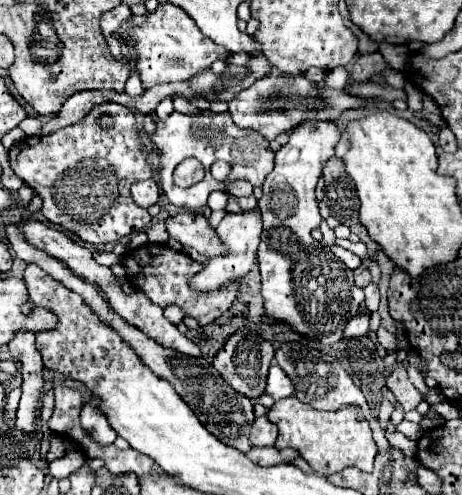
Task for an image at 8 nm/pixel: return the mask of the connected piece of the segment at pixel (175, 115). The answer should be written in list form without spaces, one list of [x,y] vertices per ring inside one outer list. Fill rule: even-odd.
[[[173,111],[167,119],[157,123],[157,131],[151,135],[151,139],[161,153],[161,187],[163,187],[163,193],[167,195],[167,199],[173,205],[179,205],[179,207],[185,207],[191,211],[197,211],[203,205],[207,205],[209,193],[227,189],[225,183],[219,183],[211,177],[209,167],[213,165],[213,161],[223,159],[231,165],[231,169],[233,169],[229,175],[231,183],[245,179],[255,187],[261,187],[265,177],[273,169],[273,151],[269,149],[269,141],[263,135],[259,135],[257,131],[253,133],[249,129],[239,129],[231,121],[231,115],[227,111],[225,113],[203,113],[203,115],[185,115],[185,113]],[[253,135],[255,135],[255,145],[251,143]],[[187,157],[195,157],[197,161],[201,161],[205,165],[205,177],[197,185],[183,189],[183,187],[177,187],[173,183],[173,169]]]

